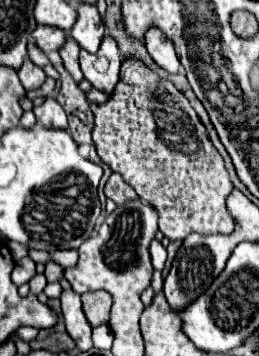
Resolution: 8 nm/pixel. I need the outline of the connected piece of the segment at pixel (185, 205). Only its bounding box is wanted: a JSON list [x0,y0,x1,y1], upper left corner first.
[92,58,234,240]

